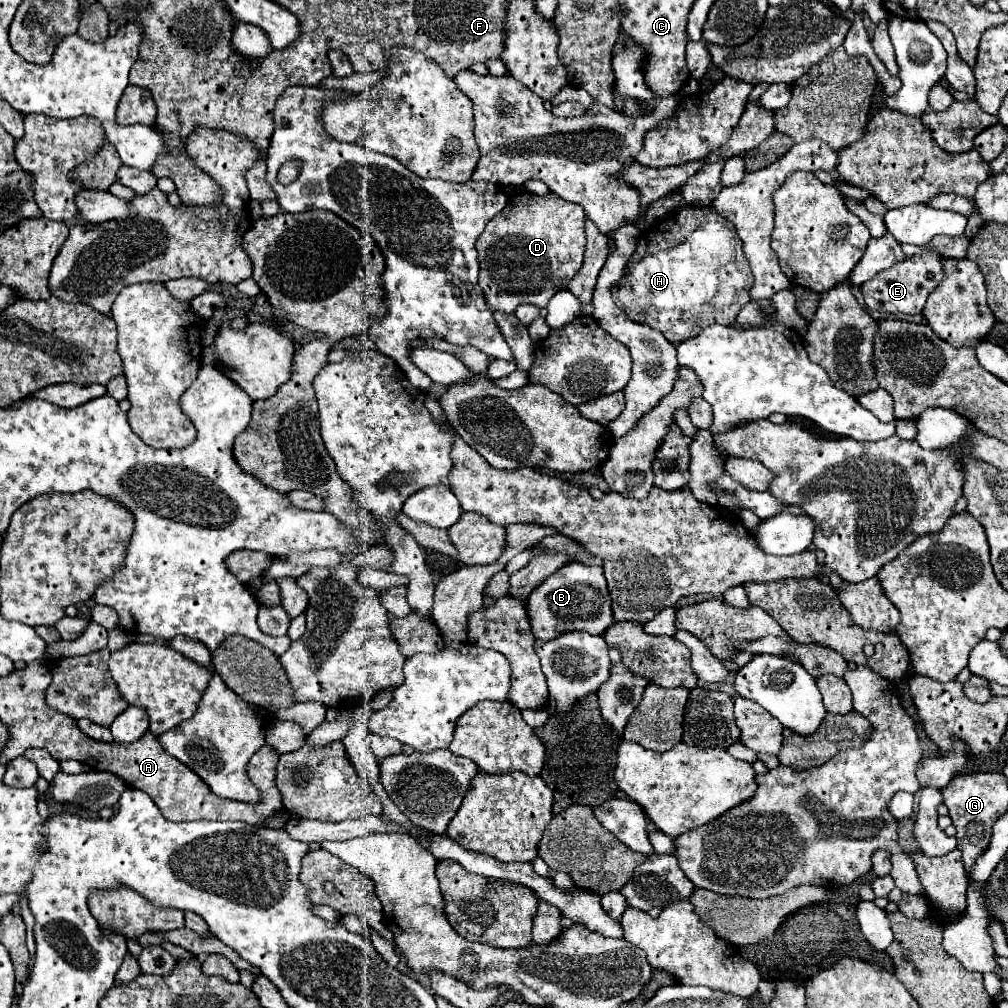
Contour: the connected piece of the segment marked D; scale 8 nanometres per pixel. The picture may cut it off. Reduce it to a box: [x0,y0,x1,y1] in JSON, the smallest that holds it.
[477,193,585,313]

